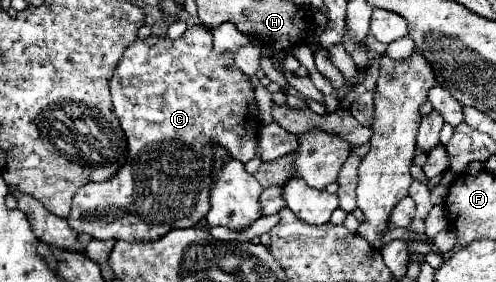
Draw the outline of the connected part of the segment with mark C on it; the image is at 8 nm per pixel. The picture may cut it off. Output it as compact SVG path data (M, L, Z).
M189 27L177 41L171 41L169 37L147 37L147 39L137 39L131 47L125 49L113 77L111 77L111 97L113 97L113 109L115 115L119 117L119 123L127 135L129 143L129 159L121 167L121 171L111 177L105 183L89 183L77 189L71 205L71 215L67 217L67 223L71 229L77 233L87 233L95 239L125 239L125 241L145 241L145 239L157 239L163 237L165 233L173 229L189 229L197 227L199 221L209 213L209 187L211 187L211 165L213 165L213 143L219 143L223 149L227 149L229 155L233 155L239 161L249 161L257 153L257 129L261 125L259 113L257 113L257 103L253 97L253 87L249 77L235 65L235 59L231 53L217 53L213 49L213 35L209 29L203 27Z

